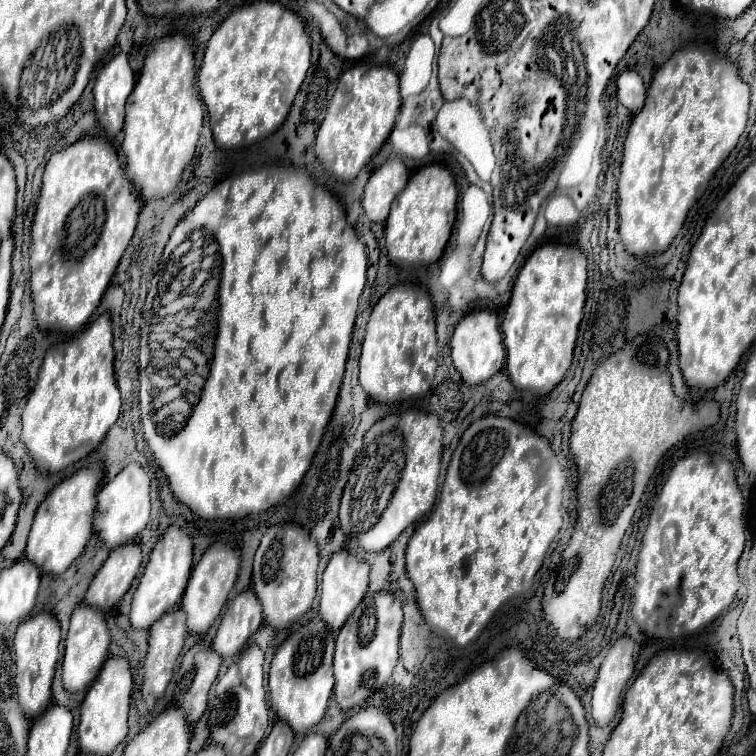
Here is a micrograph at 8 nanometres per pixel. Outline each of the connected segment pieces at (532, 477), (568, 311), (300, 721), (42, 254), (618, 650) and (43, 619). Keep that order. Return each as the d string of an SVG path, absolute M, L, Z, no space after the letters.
M484 415L478 421L474 421L460 437L458 447L452 455L452 461L448 465L446 471L446 479L438 497L438 503L434 505L430 517L416 527L414 535L408 541L408 549L406 549L406 571L410 581L414 583L416 589L416 599L418 599L418 607L424 615L424 621L432 627L432 631L436 633L446 633L450 639L458 641L460 647L470 645L480 633L482 629L488 625L488 621L492 619L492 615L498 611L498 607L508 601L510 597L522 595L532 587L534 575L538 573L538 569L542 567L542 561L550 549L550 543L554 541L554 537L558 535L560 527L562 527L562 495L564 495L564 487L566 487L566 475L564 469L558 465L558 459L550 447L550 441L538 433L534 433L530 427L516 423L512 419L506 417L498 417L498 415Z
M546 243L526 259L500 325L506 347L506 371L514 387L546 395L564 379L582 321L586 279L586 257L576 245Z
M314 619L294 631L272 657L268 671L270 703L276 709L278 719L286 721L294 729L294 733L308 731L324 717L328 699L334 689L334 641L334 631L322 619Z
M82 137L50 157L42 175L42 189L36 217L32 223L30 247L30 289L34 303L34 319L40 329L78 331L98 307L110 279L128 247L138 221L142 201L126 175L126 169L104 137Z
M620 637L606 653L594 689L592 689L592 717L598 725L608 725L620 705L620 695L634 673L634 641Z
M38 613L36 617L30 617L28 621L20 623L14 635L14 653L16 653L16 689L18 689L18 701L26 715L32 719L42 713L50 705L52 699L52 679L54 669L58 661L58 645L60 645L60 625L56 617L50 613Z

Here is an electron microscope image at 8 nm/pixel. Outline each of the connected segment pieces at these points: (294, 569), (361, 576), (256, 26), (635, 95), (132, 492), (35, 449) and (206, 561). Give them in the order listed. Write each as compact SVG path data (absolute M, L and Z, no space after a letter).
M284 523L268 527L254 555L252 587L264 607L264 621L272 629L284 629L298 621L310 607L316 595L318 545L302 525Z
M346 549L332 555L330 563L324 569L322 585L320 585L320 615L332 629L340 629L346 623L346 617L350 617L350 613L362 601L368 589L368 573L370 573L370 565L366 561L360 561L356 555L348 553Z
M276 1L238 7L206 45L198 87L218 149L236 147L252 127L258 127L260 137L274 133L292 107L310 67L310 37L296 13L284 13L286 9Z
M626 71L618 79L618 103L630 109L632 113L638 113L646 99L646 87L642 79L634 71Z
M130 463L112 481L108 481L98 493L98 511L94 517L96 535L110 547L120 547L128 541L136 541L150 519L150 479L144 469Z
M102 313L74 341L52 345L22 413L22 441L40 471L56 473L94 451L120 415L114 377L112 321Z
M214 543L212 547L208 547L204 551L202 559L192 569L188 587L182 597L182 609L188 615L186 625L188 625L190 633L206 633L208 627L216 621L216 617L220 615L220 611L228 599L230 589L236 583L238 567L240 567L240 553L230 543Z

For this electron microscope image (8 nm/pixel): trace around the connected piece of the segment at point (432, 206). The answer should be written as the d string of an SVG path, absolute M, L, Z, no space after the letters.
M426 165L418 169L406 189L394 199L386 219L388 257L398 267L432 265L440 259L456 223L458 189L452 173L442 165Z

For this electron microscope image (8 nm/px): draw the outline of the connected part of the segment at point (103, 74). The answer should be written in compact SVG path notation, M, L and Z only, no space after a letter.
M126 53L112 57L96 75L94 109L104 133L114 139L124 125L124 105L134 89L134 71L128 65Z

